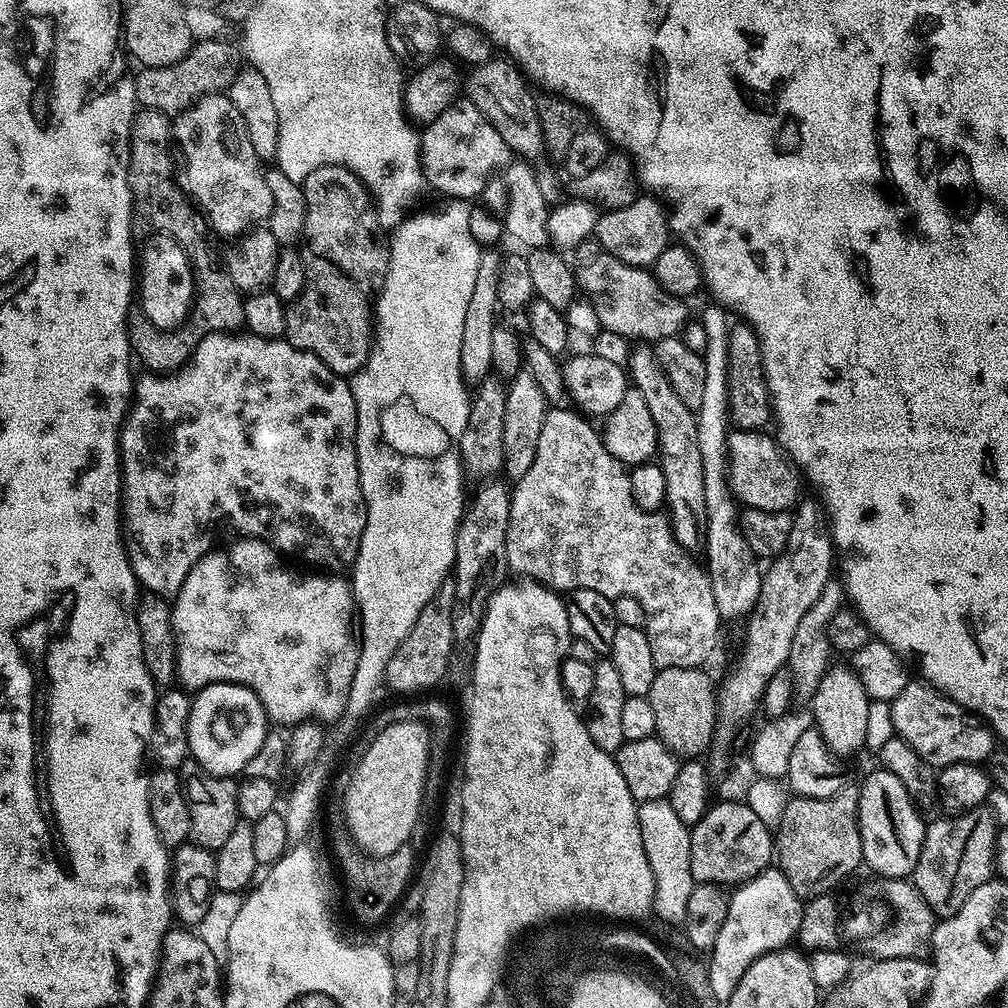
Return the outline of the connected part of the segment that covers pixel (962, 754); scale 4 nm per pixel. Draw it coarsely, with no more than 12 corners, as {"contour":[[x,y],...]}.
{"contour":[[919,678],[890,702],[895,735],[939,770],[983,765],[994,733]]}

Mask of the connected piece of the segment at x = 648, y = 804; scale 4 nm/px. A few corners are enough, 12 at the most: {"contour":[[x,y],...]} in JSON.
{"contour":[[667,798],[639,801],[652,912],[683,925],[692,834]]}

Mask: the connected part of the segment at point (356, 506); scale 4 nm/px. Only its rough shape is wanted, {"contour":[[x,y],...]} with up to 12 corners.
{"contour":[[209,332],[135,381],[124,548],[176,597],[220,532],[347,569],[351,383]]}

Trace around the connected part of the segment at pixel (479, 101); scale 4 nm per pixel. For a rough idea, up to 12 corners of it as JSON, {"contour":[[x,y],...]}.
{"contour":[[498,56],[473,65],[465,99],[513,153],[541,155],[537,97]]}

